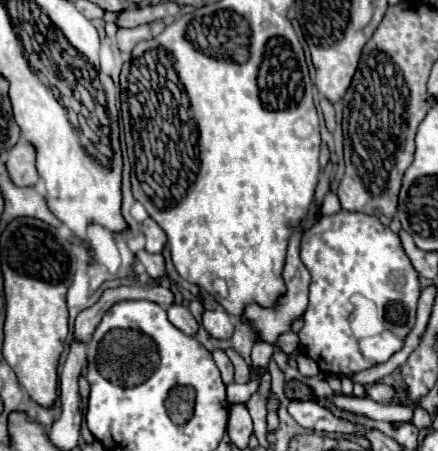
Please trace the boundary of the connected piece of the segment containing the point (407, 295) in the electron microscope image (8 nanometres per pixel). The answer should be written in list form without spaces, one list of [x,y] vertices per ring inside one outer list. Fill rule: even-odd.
[[[342,210],[334,216],[322,216],[310,230],[304,232],[300,258],[312,274],[310,304],[304,312],[304,326],[298,332],[300,348],[318,364],[320,372],[348,376],[350,372],[360,372],[386,362],[402,348],[406,334],[416,322],[420,280],[398,234],[394,234],[388,226],[382,226],[376,216]],[[352,294],[362,294],[378,304],[388,330],[386,338],[378,334],[368,340],[358,340],[352,334]]]

